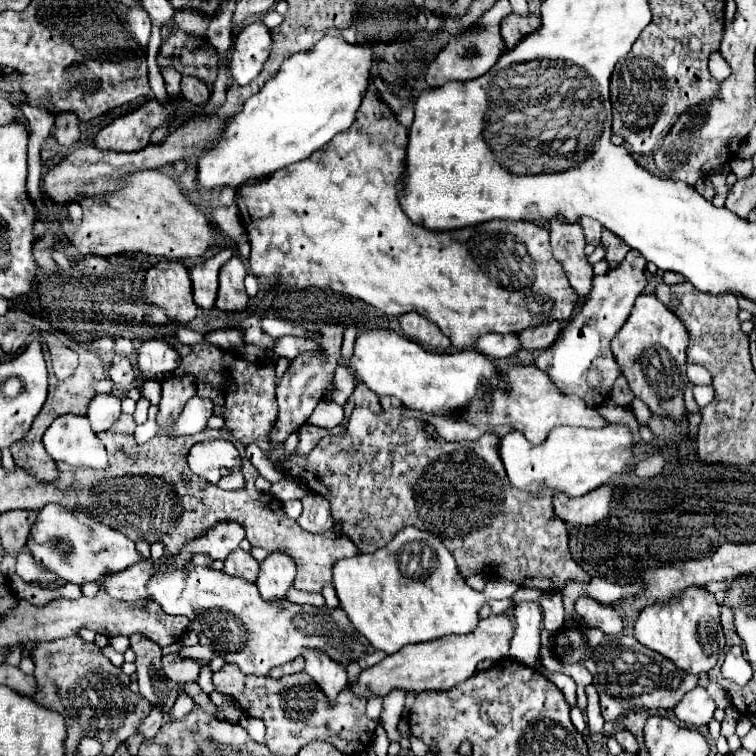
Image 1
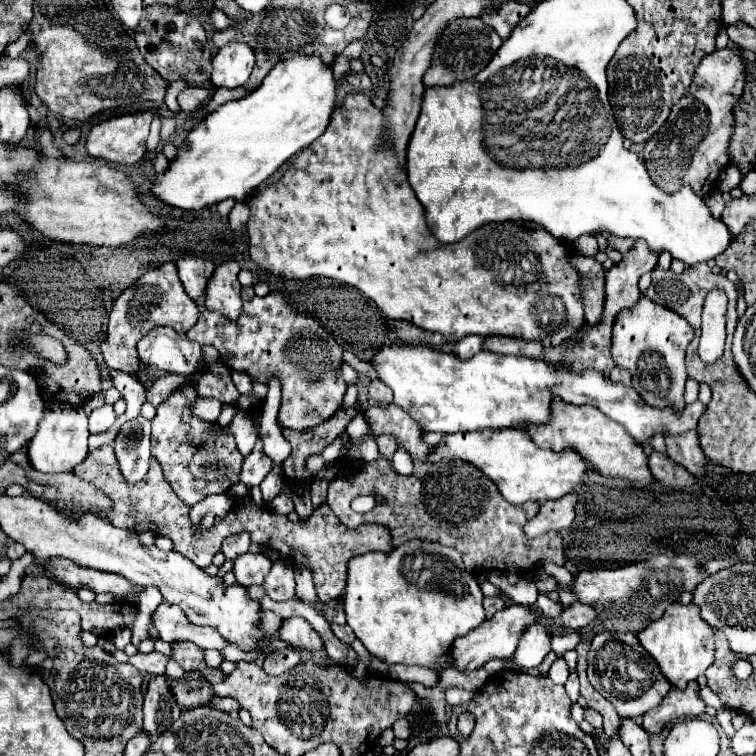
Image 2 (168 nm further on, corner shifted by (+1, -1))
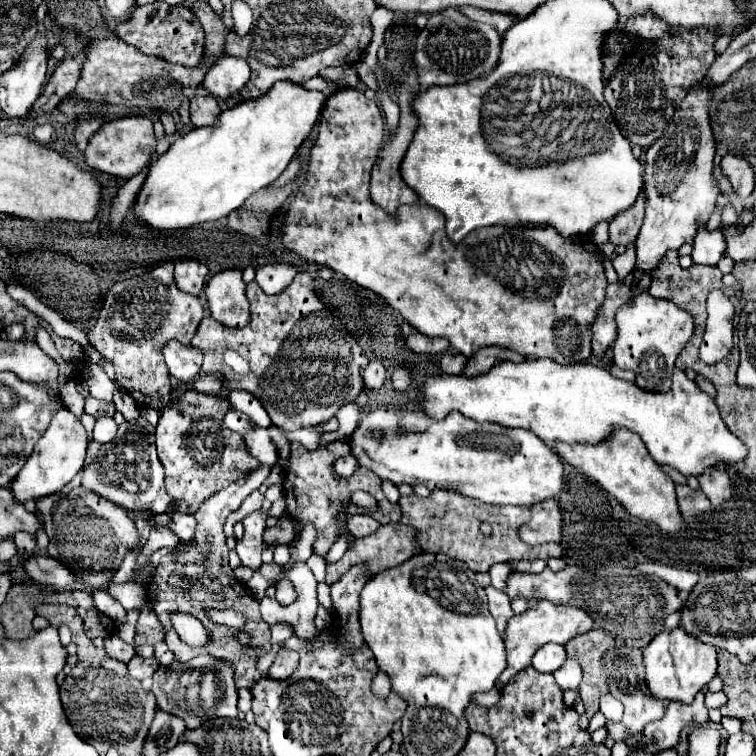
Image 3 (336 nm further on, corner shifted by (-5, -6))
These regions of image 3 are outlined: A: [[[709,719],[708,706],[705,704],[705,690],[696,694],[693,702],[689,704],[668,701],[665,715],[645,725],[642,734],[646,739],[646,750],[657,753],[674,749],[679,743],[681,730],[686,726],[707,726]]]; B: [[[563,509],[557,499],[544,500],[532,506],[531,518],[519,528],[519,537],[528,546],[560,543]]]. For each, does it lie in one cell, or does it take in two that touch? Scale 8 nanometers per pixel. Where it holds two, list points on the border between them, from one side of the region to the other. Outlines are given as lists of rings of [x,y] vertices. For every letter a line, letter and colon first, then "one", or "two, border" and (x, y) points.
A: one
B: one

